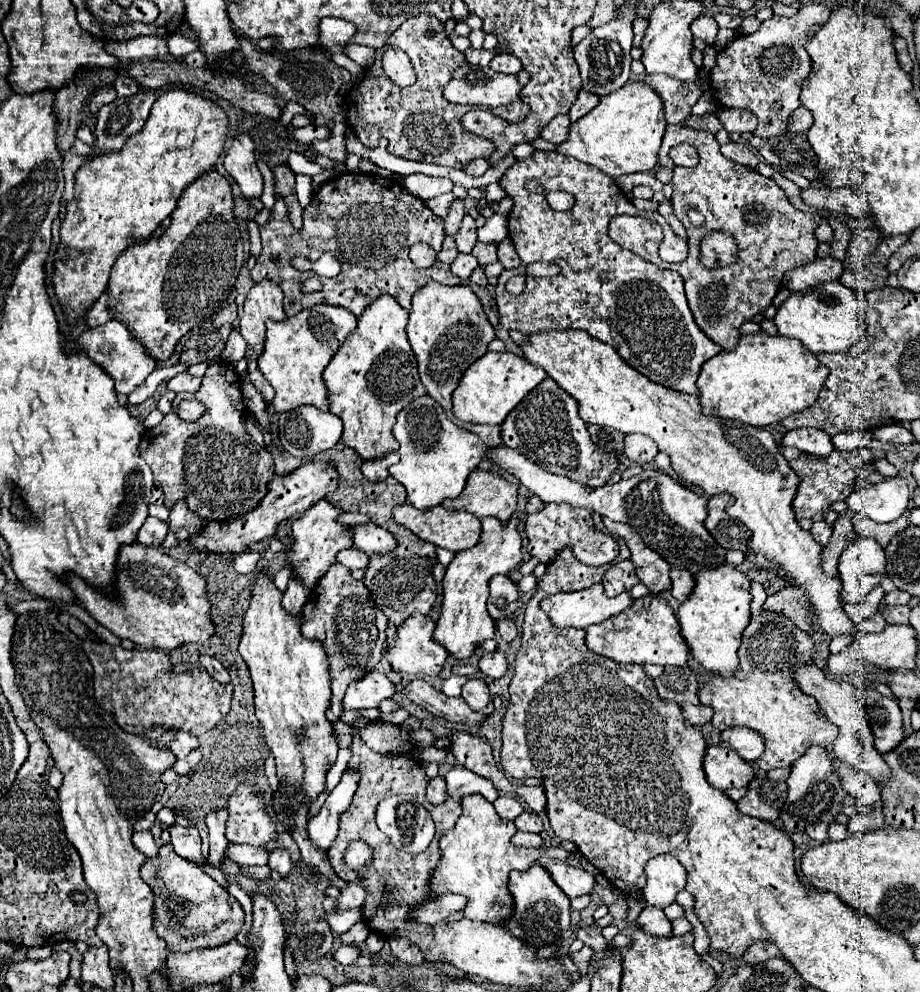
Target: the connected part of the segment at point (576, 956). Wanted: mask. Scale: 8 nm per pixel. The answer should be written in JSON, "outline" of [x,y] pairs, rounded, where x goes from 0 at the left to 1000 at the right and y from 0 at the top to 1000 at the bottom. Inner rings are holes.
{"outline":[[[633,955],[630,959],[626,959],[626,961],[622,961],[622,967],[626,969],[626,973],[628,973],[628,977],[630,977],[630,983],[637,983],[637,977],[639,977],[639,969],[643,967],[643,957],[641,955]]]}

